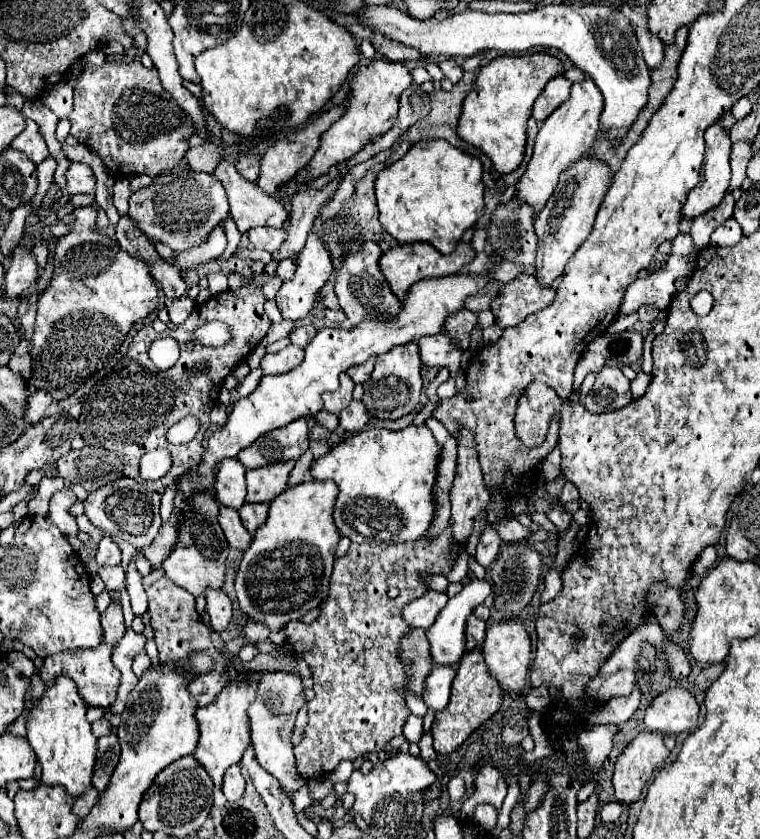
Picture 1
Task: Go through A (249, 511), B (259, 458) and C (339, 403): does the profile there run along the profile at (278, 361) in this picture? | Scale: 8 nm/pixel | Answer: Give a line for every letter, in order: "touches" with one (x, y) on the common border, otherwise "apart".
A: apart
B: apart
C: apart

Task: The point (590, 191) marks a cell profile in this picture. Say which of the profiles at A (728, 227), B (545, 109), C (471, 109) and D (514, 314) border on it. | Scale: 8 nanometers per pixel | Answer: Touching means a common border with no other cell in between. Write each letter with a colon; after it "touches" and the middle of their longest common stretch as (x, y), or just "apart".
A: apart
B: apart
C: apart
D: touches (539, 282)

